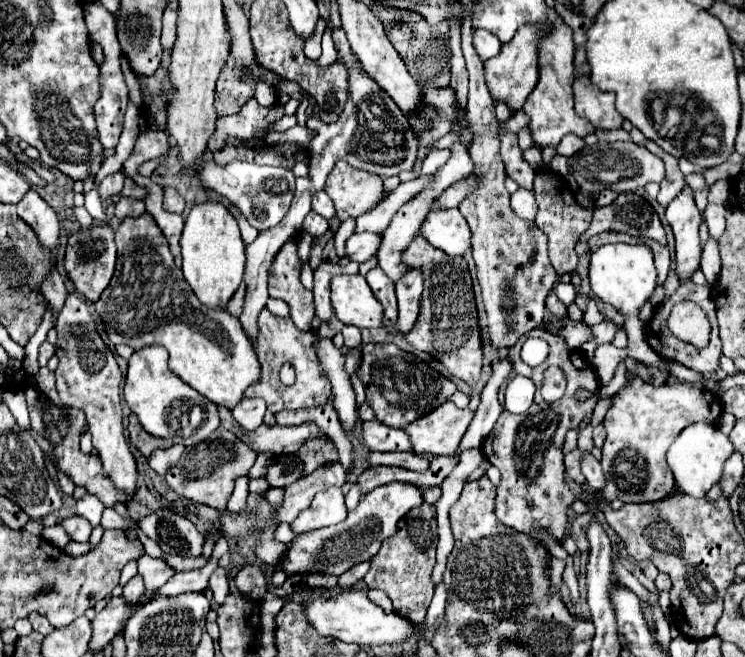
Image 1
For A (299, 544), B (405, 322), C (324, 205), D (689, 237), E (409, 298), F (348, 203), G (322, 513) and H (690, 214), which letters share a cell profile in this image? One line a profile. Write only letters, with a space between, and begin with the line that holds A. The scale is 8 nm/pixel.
A
B E
C
D H
F
G

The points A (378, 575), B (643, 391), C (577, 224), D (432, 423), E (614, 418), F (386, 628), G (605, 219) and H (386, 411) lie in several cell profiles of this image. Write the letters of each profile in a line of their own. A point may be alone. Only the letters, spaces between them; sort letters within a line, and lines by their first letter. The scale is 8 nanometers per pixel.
A
B E
C
D
F
G
H

